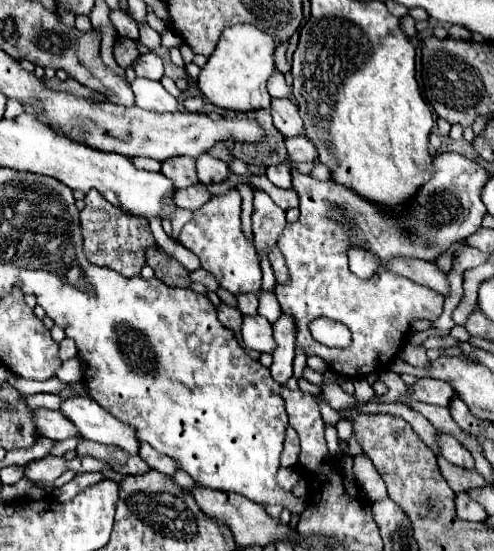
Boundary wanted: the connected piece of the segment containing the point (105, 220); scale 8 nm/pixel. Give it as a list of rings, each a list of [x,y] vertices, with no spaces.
[[[92,190],[84,198],[86,206],[82,210],[80,222],[82,222],[82,236],[84,236],[84,254],[88,260],[96,266],[112,268],[114,272],[120,272],[122,276],[138,276],[142,266],[146,264],[146,248],[154,244],[154,236],[150,232],[148,220],[144,216],[130,216],[118,206],[108,204],[100,192]]]

